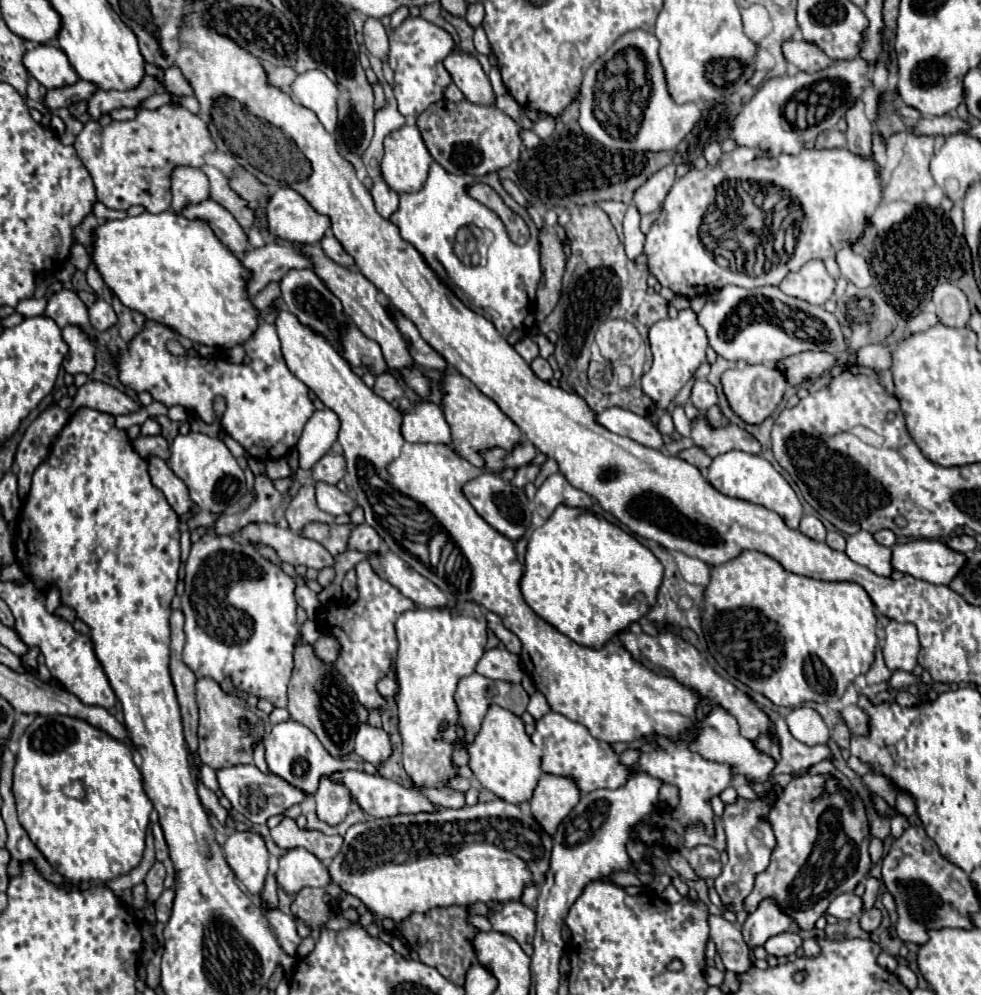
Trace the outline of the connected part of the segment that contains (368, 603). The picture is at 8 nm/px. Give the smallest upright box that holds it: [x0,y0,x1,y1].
[316,560,416,710]

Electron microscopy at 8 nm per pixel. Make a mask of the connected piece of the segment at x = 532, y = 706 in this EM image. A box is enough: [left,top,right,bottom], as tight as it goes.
[528,692,550,720]

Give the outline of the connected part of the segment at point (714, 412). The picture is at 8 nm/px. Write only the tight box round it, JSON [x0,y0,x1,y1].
[704,406,724,428]

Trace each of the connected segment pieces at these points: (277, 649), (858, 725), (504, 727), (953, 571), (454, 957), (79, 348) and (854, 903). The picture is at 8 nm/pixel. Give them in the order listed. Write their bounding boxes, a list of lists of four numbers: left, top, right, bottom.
[[182,534,298,706],[840,706,868,734],[454,704,542,804],[892,540,964,584],[398,906,476,978],[62,326,94,376],[828,892,862,920]]

